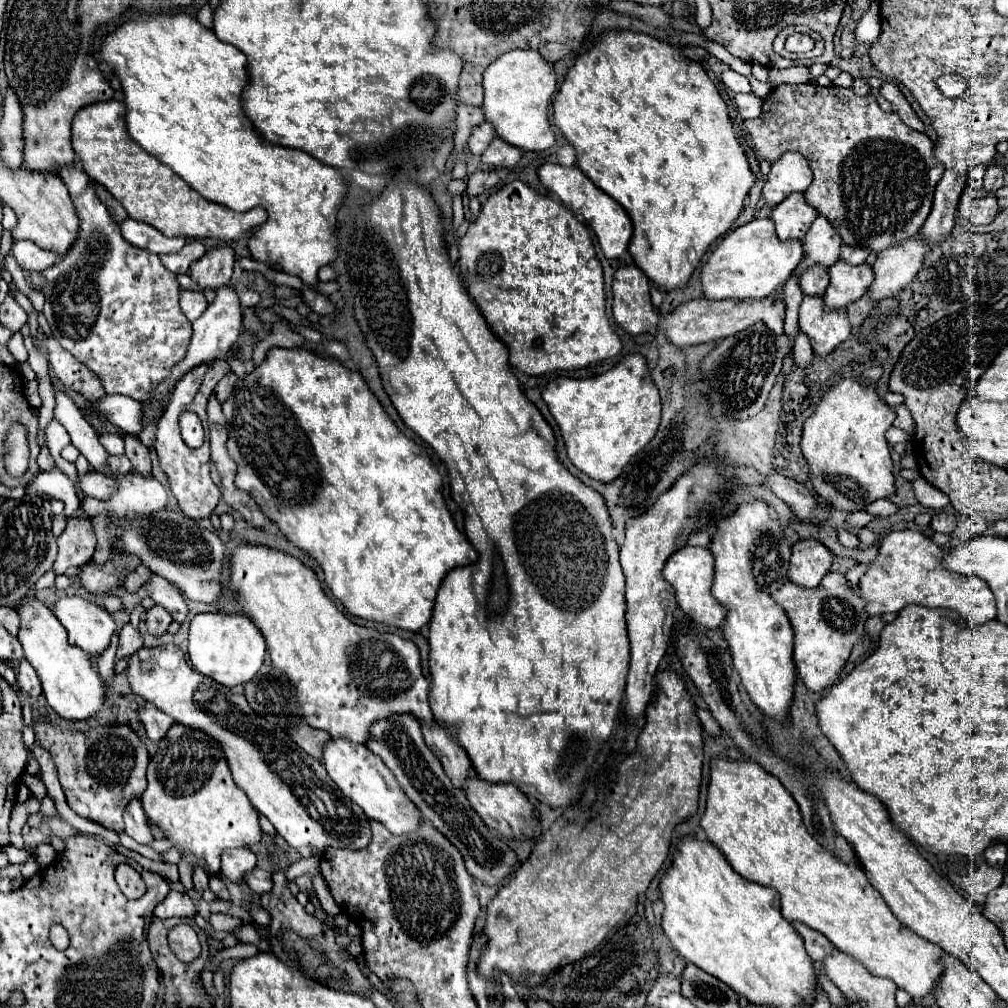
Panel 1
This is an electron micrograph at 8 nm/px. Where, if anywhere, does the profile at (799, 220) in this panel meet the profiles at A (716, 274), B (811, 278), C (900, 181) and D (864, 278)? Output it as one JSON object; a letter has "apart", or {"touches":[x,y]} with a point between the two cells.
{"A":{"touches":[777,235]},"B":"apart","C":{"touches":[809,205]},"D":"apart"}

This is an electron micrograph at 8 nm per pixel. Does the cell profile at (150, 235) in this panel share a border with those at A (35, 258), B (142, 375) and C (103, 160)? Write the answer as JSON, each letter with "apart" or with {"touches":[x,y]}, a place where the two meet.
{"A":"apart","B":{"touches":[133,244]},"C":{"touches":[157,229]}}

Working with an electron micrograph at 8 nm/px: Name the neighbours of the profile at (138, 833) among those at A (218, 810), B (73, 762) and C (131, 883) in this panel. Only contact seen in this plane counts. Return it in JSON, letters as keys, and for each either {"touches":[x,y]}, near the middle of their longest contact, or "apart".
{"A":{"touches":[144,812]},"B":{"touches":[123,811]},"C":"apart"}

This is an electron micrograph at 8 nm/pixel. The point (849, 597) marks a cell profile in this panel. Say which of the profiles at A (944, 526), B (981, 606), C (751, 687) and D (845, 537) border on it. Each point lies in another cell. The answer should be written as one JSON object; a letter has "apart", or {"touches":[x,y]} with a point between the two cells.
{"A":"apart","B":{"touches":[862,599]},"C":{"touches":[789,624]},"D":"apart"}

